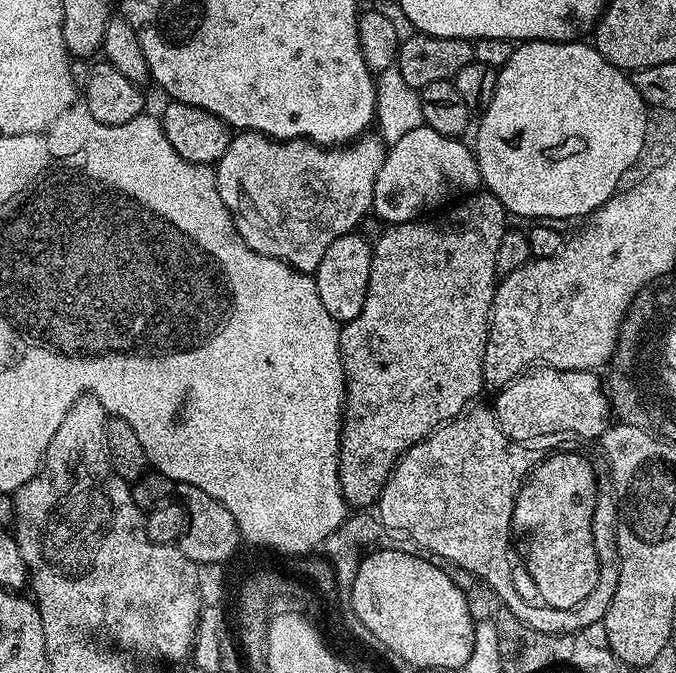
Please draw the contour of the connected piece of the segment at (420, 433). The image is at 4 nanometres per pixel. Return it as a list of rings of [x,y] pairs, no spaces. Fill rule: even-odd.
[[[487,190],[477,191],[453,203],[452,206],[449,212],[444,212],[433,220],[417,218],[409,220],[406,224],[394,224],[383,229],[385,232],[374,240],[370,282],[366,286],[366,302],[362,302],[362,310],[358,318],[347,321],[340,330],[340,357],[344,363],[344,414],[340,426],[340,485],[344,499],[356,510],[367,509],[364,508],[367,504],[375,505],[390,474],[395,470],[397,462],[403,458],[404,453],[411,450],[419,440],[425,440],[431,432],[447,424],[449,420],[457,419],[473,403],[471,400],[479,394],[480,387],[485,387],[486,384],[484,351],[488,341],[488,321],[492,314],[492,300],[496,297],[498,283],[495,256],[506,229],[504,223],[506,213],[500,199]]]

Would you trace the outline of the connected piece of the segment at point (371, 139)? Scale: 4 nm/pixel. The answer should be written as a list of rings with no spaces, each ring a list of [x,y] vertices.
[[[241,131],[239,134],[233,135],[226,154],[222,154],[220,161],[214,166],[214,171],[216,174],[216,189],[226,206],[226,210],[230,212],[230,218],[234,222],[242,242],[246,242],[246,246],[250,246],[250,250],[270,258],[278,258],[300,272],[315,273],[318,262],[322,262],[322,254],[326,254],[327,248],[330,247],[330,242],[334,242],[334,238],[342,238],[347,232],[353,231],[357,227],[355,224],[364,215],[366,217],[369,215],[372,206],[372,195],[374,194],[374,178],[378,178],[378,170],[382,170],[382,162],[386,151],[386,144],[372,135],[365,134],[359,140],[354,140],[347,146],[321,146],[312,143],[310,140],[274,140],[270,136],[262,135],[261,132]]]

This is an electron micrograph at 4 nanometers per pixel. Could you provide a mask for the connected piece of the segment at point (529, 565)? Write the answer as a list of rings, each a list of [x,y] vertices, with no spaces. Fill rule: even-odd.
[[[560,452],[543,460],[529,472],[515,498],[512,538],[539,601],[547,608],[568,609],[593,590],[602,563],[594,538],[596,472],[574,452]]]

